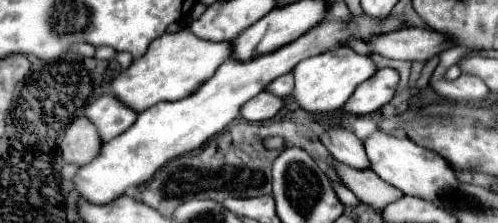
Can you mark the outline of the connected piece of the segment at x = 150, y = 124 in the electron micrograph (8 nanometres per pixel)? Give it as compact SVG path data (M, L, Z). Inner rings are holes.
M355 16L353 26L341 26L339 22L333 22L327 18L325 26L315 26L299 40L271 54L263 54L261 58L255 58L249 62L233 62L233 60L223 62L217 68L215 76L209 78L197 92L193 92L183 100L159 102L149 110L143 110L137 122L125 134L113 138L111 142L105 142L97 158L87 166L79 168L73 178L79 198L85 198L87 202L93 202L93 204L113 202L115 198L123 196L127 188L145 184L171 158L177 158L181 154L187 154L199 148L213 134L221 132L229 122L233 122L239 116L239 108L247 100L257 96L277 76L291 72L293 66L299 64L301 60L333 50L333 42L345 44L351 34L365 40L369 34L385 34L397 28L401 28L401 22L397 18L373 20L369 16Z

